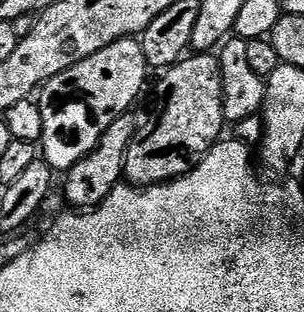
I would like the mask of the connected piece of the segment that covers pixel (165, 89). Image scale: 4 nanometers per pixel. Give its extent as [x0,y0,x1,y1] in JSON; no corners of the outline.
[123,55,224,188]

